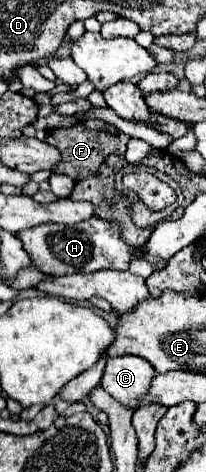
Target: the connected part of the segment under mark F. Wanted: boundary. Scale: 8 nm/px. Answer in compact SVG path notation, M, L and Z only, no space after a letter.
M83 120L71 128L49 130L45 136L45 142L61 152L61 164L57 164L57 170L53 170L53 172L65 174L77 182L89 174L95 174L99 170L101 162L109 154L125 154L125 146L129 142L129 136L119 132L115 126L111 126L103 120Z

